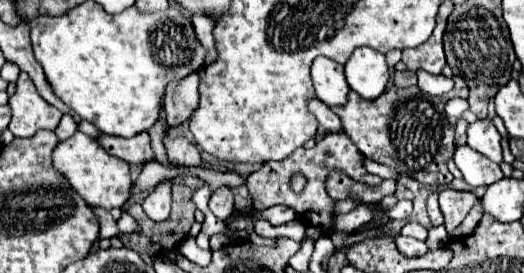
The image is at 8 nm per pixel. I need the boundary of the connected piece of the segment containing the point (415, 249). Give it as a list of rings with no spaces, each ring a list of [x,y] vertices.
[[[396,236],[396,246],[404,256],[420,256],[420,254],[428,252],[426,242],[414,240],[414,238],[404,238],[404,236]]]

